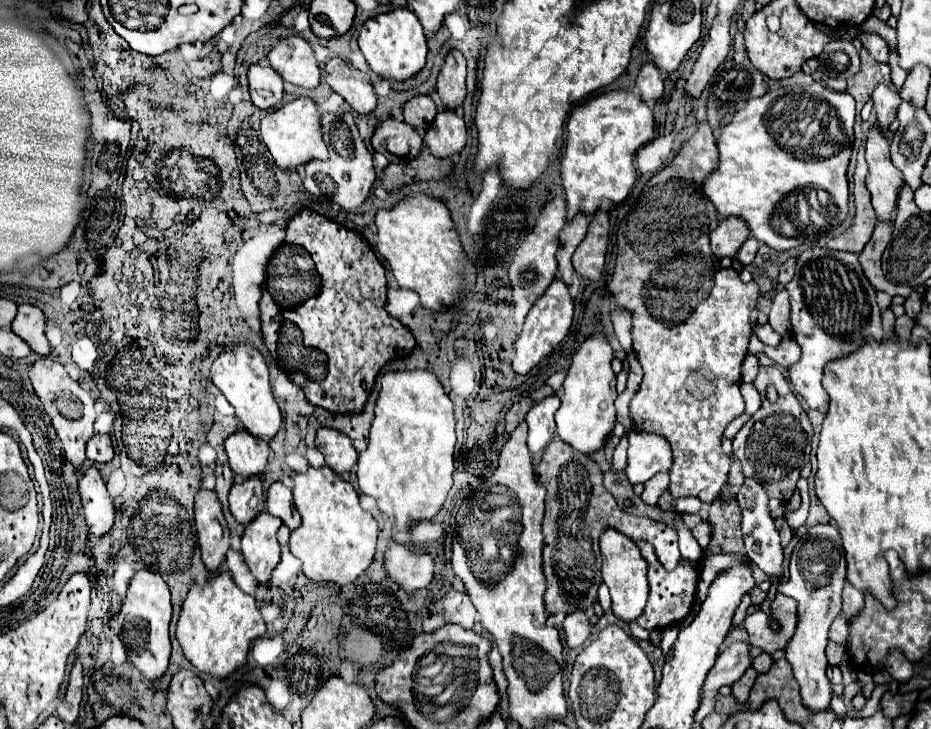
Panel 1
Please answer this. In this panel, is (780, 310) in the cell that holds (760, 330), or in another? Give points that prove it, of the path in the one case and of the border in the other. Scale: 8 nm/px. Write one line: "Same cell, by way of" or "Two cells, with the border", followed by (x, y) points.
Two cells, with the border (768, 322), (769, 325), (771, 325), (771, 327), (773, 327), (773, 329), (777, 333), (779, 333), (779, 335), (781, 335), (782, 338)

